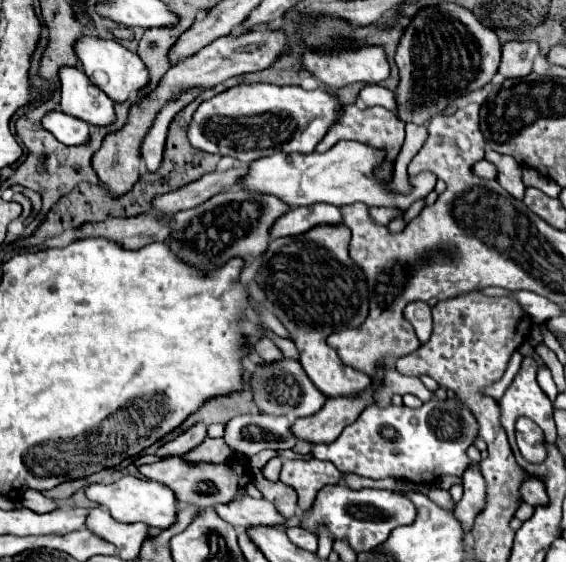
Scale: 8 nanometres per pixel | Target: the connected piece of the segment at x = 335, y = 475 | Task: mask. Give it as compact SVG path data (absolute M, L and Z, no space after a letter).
M285 461L281 471L281 481L291 485L299 495L299 509L309 509L317 491L327 483L341 481L339 469L331 461Z

